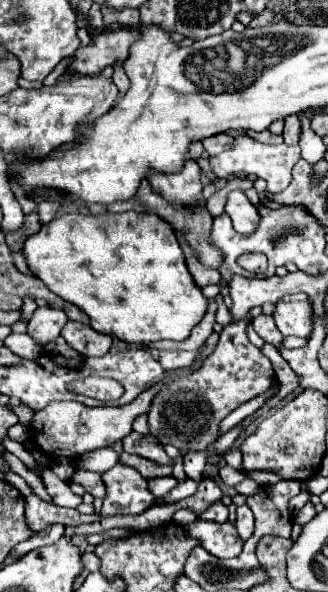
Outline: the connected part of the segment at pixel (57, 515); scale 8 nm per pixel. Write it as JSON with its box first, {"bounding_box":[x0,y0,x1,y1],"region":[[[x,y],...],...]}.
{"bounding_box":[26,495,102,531],"region":[[[38,495],[26,497],[26,523],[28,523],[28,527],[32,531],[42,531],[44,527],[48,527],[52,523],[60,523],[60,525],[94,523],[100,517],[102,517],[100,513],[82,515],[76,509],[68,509],[68,507],[60,507],[60,505],[54,505],[54,503],[46,503]]]}

